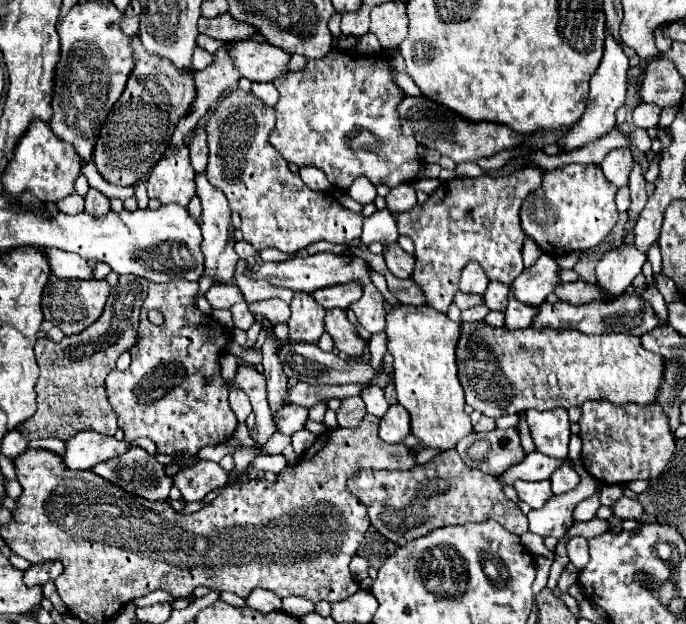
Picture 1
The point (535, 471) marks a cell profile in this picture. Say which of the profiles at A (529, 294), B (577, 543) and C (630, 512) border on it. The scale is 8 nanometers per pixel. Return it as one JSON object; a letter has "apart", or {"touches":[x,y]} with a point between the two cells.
{"A":"apart","B":"apart","C":"apart"}

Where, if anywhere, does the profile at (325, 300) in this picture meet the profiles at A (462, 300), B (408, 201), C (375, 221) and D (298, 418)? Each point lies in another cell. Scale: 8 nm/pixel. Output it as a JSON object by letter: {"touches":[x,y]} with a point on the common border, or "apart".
{"A":"apart","B":"apart","C":"apart","D":"apart"}

